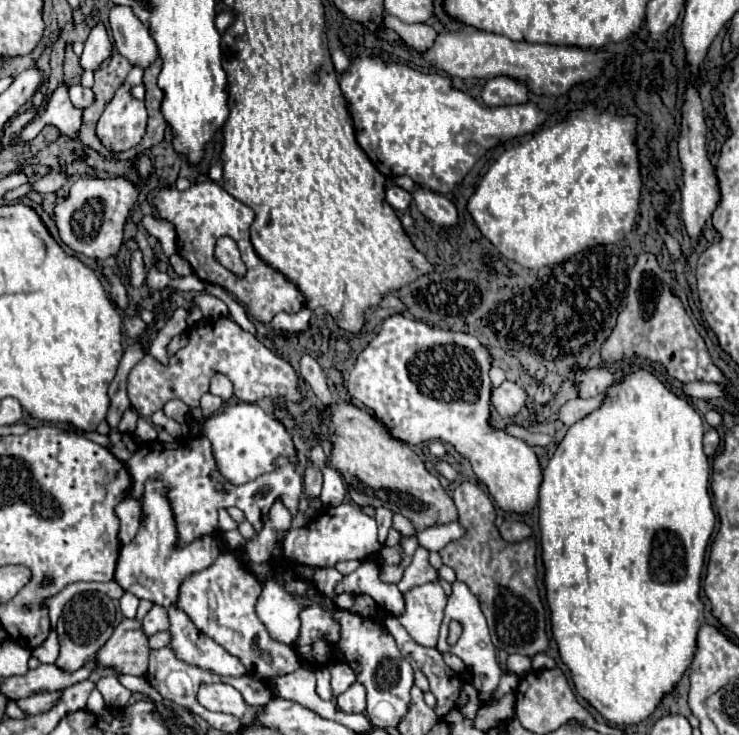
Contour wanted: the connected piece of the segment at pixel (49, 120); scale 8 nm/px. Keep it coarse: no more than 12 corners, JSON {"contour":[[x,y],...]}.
{"contour":[[60,83],[46,111],[19,138],[33,140],[46,125],[80,141],[82,111]]}

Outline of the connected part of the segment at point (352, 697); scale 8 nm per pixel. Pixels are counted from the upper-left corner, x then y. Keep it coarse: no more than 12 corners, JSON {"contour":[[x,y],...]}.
{"contour":[[356,681],[338,699],[344,713],[364,713],[366,691]]}

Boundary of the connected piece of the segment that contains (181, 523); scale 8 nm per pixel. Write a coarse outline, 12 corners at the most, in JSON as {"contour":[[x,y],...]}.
{"contour":[[202,435],[152,441],[126,463],[170,487],[180,543],[214,533],[238,507],[256,535],[282,501],[298,513],[298,461],[230,485]]}

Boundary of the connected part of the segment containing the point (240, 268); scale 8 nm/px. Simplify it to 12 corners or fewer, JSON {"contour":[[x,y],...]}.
{"contour":[[230,237],[216,241],[216,261],[244,275],[240,251]]}

